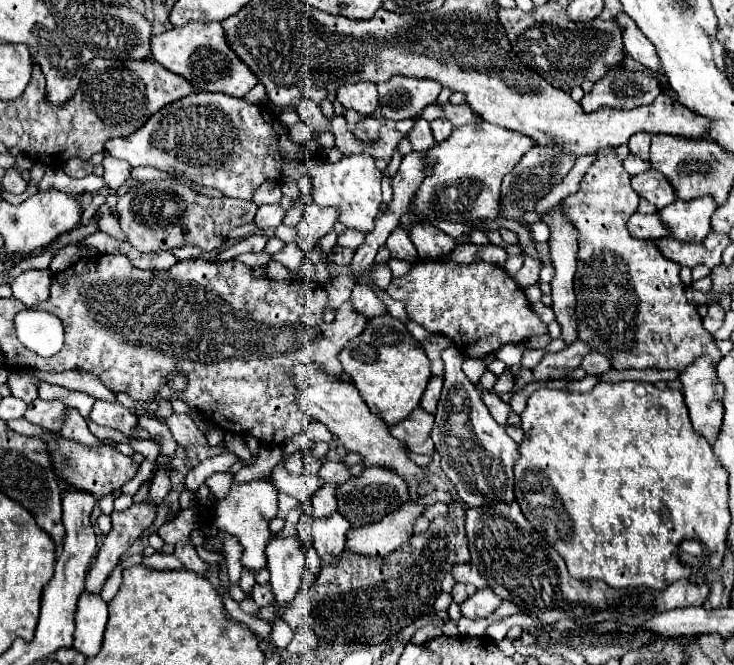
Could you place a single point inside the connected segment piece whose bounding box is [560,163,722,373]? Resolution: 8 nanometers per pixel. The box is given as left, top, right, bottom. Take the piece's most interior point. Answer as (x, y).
(630, 303)

